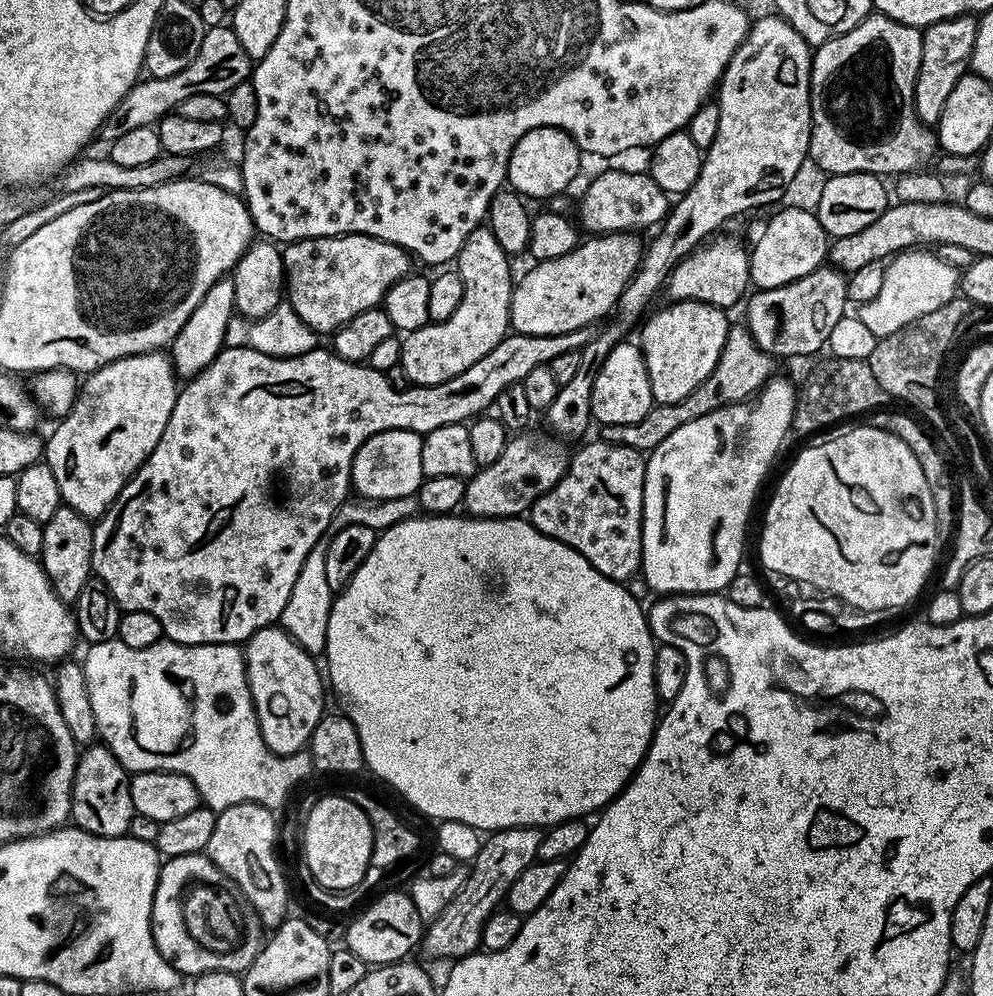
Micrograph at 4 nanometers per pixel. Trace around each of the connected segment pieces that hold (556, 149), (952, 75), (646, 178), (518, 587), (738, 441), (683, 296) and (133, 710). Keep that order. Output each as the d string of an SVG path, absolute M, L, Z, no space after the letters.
M535 128L514 146L508 159L507 183L525 198L533 196L541 202L560 193L567 193L580 172L582 153L577 144L560 128Z
M969 14L946 18L929 24L927 28L923 29L922 62L918 66L918 78L914 82L916 113L923 124L939 125L942 109L946 107L946 98L950 98L950 90L954 90L954 86L958 86L958 78L965 76L965 65L972 59L977 27L977 17Z
M612 168L609 172L600 172L588 184L588 189L578 198L578 224L588 234L607 234L610 232L635 233L636 228L652 228L664 223L670 211L670 196L654 182L647 171L623 172Z
M415 514L409 520L400 520L397 524L389 526L385 532L381 531L376 538L374 550L358 566L354 578L344 587L344 591L333 599L330 610L330 622L326 626L326 646L324 647L323 659L328 659L326 664L326 680L334 691L340 695L340 700L344 703L343 711L346 713L352 725L358 730L358 738L362 742L364 751L364 762L367 771L372 771L374 775L381 776L390 787L396 792L401 792L414 807L420 812L425 812L428 816L433 816L433 821L457 820L466 822L470 826L481 830L495 830L498 828L538 828L560 824L564 820L574 820L587 817L587 812L591 814L599 813L607 808L615 796L628 784L632 775L640 769L640 764L644 756L648 753L648 747L652 745L652 735L656 733L658 723L658 697L656 694L656 683L654 682L654 658L658 647L654 639L645 609L640 609L640 604L627 592L625 585L618 580L606 578L578 550L550 538L546 534L538 531L532 525L531 519L518 516L501 516L500 519L486 518L485 516L470 516L467 514L449 514L447 516L430 516L427 514Z
M781 374L773 375L767 380L763 388L756 393L754 399L743 400L730 406L722 406L710 414L702 414L702 418L694 418L694 422L686 422L666 442L662 442L657 448L647 453L644 465L644 521L642 522L642 577L656 594L695 594L698 592L710 592L720 594L727 589L728 584L734 578L736 572L741 571L740 559L744 556L744 531L748 528L748 515L752 512L752 503L756 500L756 491L776 456L776 451L783 446L784 440L789 439L788 431L792 425L792 415L796 409L796 398L798 395L797 385L791 384Z
M720 236L709 239L700 245L695 252L679 260L668 276L666 295L669 301L697 300L713 304L716 308L731 310L736 303L745 299L750 288L750 252L740 240L732 236Z
M112 639L106 642L87 645L88 653L82 657L84 673L86 674L86 686L90 690L90 706L94 706L94 718L99 739L108 745L108 749L118 758L118 762L129 773L137 772L177 772L190 782L198 790L201 801L213 810L229 808L235 804L263 804L264 807L279 810L288 800L292 787L300 780L304 771L309 771L310 760L307 755L274 756L264 744L264 739L258 726L256 711L252 705L252 695L248 685L248 675L244 665L244 654L241 645L238 644L175 644L170 639L161 639L159 644L146 646L142 650L134 650L134 646L126 646L121 640Z

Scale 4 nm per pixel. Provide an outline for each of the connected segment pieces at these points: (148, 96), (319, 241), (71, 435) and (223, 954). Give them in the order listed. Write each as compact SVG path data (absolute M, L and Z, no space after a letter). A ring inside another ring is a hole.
M231 26L207 29L202 38L202 46L198 46L198 54L194 54L190 66L178 70L178 74L170 74L170 78L154 76L150 82L133 84L122 102L110 110L99 130L99 139L111 142L122 138L122 134L129 130L138 130L138 126L155 126L162 117L173 115L180 104L193 94L214 94L223 98L230 90L234 90L234 86L251 77L253 67L253 57L242 50L242 42L238 42L238 34L234 34Z
M346 234L340 236L319 236L312 239L289 241L281 251L284 264L285 293L287 303L317 335L335 333L350 318L358 318L366 310L377 307L384 295L394 286L394 282L413 271L413 257L406 250L366 234Z
M157 350L118 358L96 369L85 380L88 381L79 385L72 411L57 423L60 425L53 430L52 437L47 437L46 462L54 470L61 501L78 514L99 518L114 498L118 498L128 479L146 462L154 446L158 446L158 438L162 438L162 430L166 430L166 422L170 422L174 410L178 377L172 371L171 359Z
M204 854L163 861L152 899L152 937L164 961L176 967L181 977L195 978L208 971L243 974L260 953L259 916L252 914L247 920L235 895L232 897L224 888L217 892L212 888L196 888L192 881L220 879L218 866Z

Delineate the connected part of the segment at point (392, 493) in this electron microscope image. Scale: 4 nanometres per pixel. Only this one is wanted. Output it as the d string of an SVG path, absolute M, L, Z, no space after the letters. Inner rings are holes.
M388 428L384 432L374 434L362 442L358 454L352 459L352 487L351 491L368 500L400 500L403 496L411 497L420 489L425 480L422 470L422 436L419 432L412 432L409 428Z

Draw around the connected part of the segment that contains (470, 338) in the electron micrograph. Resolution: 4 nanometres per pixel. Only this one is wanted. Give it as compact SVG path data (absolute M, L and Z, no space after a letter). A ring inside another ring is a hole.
M488 227L470 230L470 236L462 242L462 250L454 261L464 283L458 310L454 310L450 318L430 322L407 333L400 341L399 363L402 370L406 370L408 381L422 388L446 382L462 374L462 370L470 370L478 358L486 358L486 354L490 354L490 350L509 335L514 275L508 263L508 253L498 246L498 238L494 238Z

